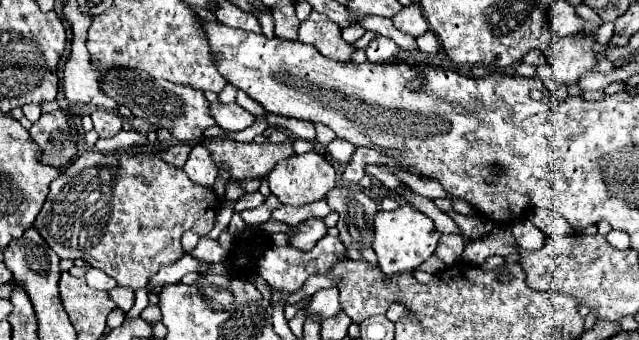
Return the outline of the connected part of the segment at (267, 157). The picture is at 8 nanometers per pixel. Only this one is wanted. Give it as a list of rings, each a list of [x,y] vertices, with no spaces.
[[[202,137],[200,141],[208,151],[216,167],[226,165],[228,173],[234,179],[260,179],[268,175],[274,165],[280,159],[290,157],[292,151],[292,139],[288,139],[282,145],[276,143],[238,143],[228,141],[222,137]]]

